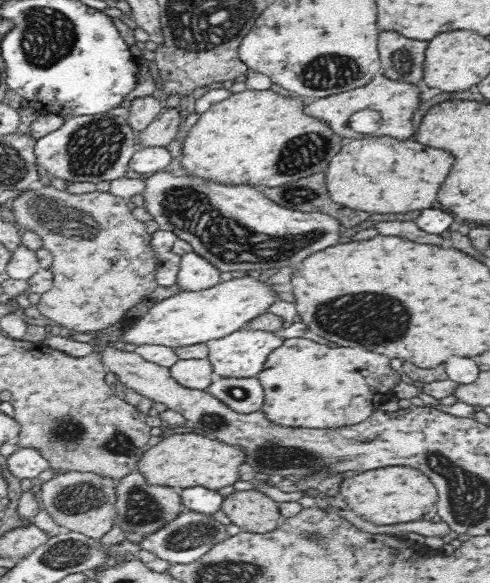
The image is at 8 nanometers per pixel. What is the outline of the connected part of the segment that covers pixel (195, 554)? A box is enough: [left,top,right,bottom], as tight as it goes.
[142,510,228,565]

